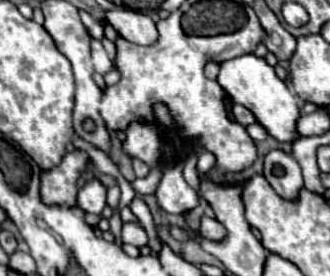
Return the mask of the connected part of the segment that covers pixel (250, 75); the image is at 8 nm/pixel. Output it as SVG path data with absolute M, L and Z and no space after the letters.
M241 54L237 58L225 60L221 64L221 72L217 76L217 82L221 84L221 88L229 94L229 98L235 104L241 104L245 108L249 108L257 122L279 142L293 142L299 138L297 130L295 130L295 122L299 118L299 108L297 108L297 100L295 96L289 92L287 84L275 74L273 66L267 64L265 58L257 58L255 54Z

